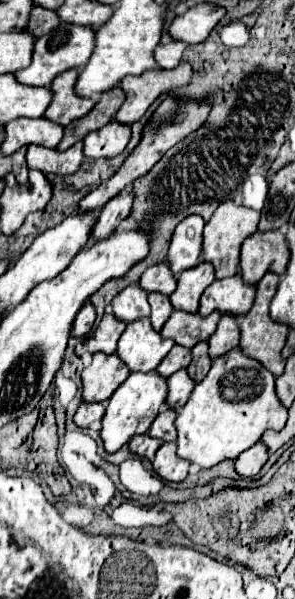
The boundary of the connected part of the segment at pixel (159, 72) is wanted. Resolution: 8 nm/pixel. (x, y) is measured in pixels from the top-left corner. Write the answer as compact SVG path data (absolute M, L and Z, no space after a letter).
M181 62L173 70L155 68L139 76L127 76L121 80L121 88L125 90L127 98L119 108L115 120L123 124L137 122L161 94L169 94L181 86L187 86L191 82L191 76L193 68L187 62Z

